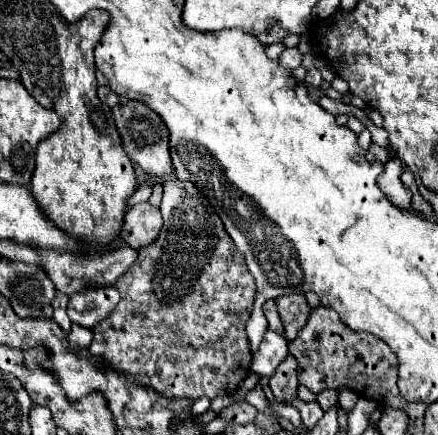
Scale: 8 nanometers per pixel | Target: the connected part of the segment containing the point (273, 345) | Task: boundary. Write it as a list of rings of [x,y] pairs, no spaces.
[[[267,329],[263,335],[263,341],[253,353],[253,363],[251,369],[255,373],[261,373],[265,377],[271,377],[277,365],[287,357],[287,341],[281,337],[281,333]]]

